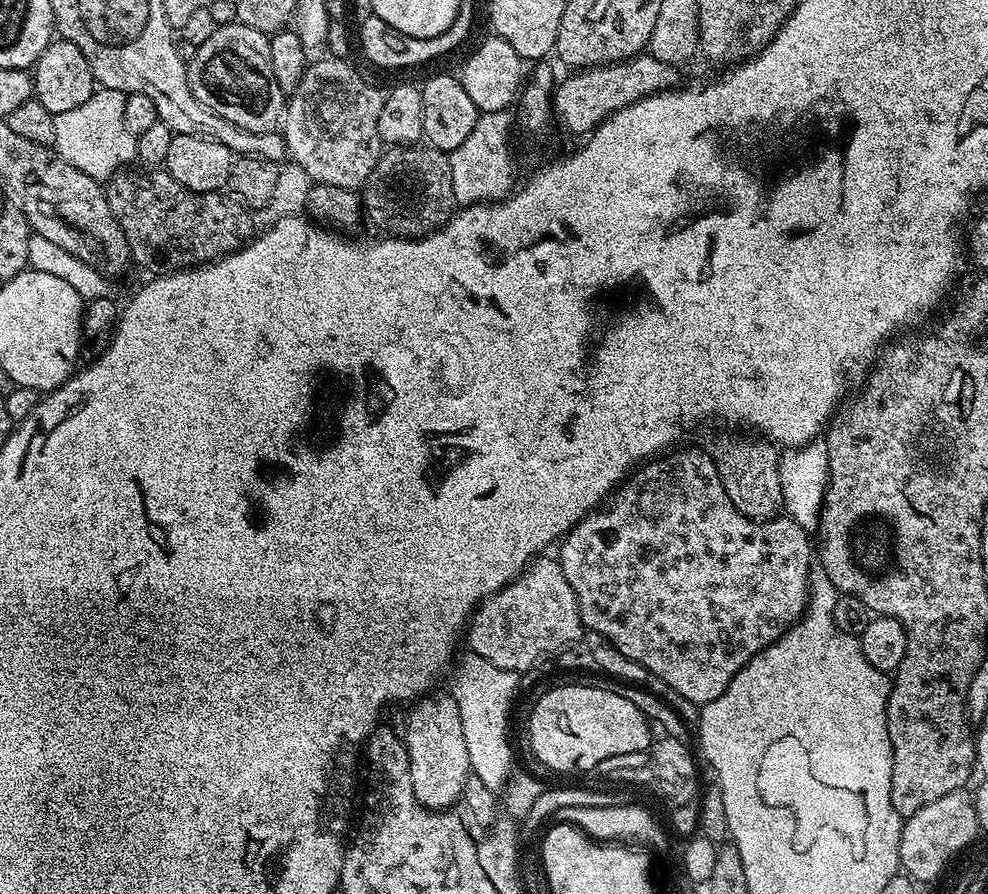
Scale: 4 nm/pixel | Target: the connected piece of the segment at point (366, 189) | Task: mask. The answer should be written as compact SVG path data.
M424 144L385 149L362 189L362 206L373 224L397 239L420 239L447 223L456 203L449 155Z

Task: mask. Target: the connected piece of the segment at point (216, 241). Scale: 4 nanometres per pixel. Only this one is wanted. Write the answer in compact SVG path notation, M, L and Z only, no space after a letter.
M121 170L107 181L104 194L112 215L122 228L126 242L129 243L131 263L135 267L152 272L148 274L164 274L169 270L194 268L201 264L208 264L211 260L219 260L229 252L244 247L252 239L253 213L245 208L235 195L224 190L219 192L186 190L186 186L179 184L167 170L128 171L132 170Z

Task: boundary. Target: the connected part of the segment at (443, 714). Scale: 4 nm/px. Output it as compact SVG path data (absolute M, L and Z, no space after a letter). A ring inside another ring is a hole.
M447 691L425 695L411 705L408 725L402 731L404 749L408 751L408 769L414 798L429 810L448 810L461 799L463 787L472 771L466 752L465 735L455 698Z

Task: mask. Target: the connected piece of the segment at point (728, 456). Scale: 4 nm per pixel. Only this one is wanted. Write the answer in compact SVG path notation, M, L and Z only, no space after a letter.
M728 440L714 452L716 469L722 486L738 511L751 520L771 520L784 507L780 485L781 453L771 443L747 444L744 440Z

